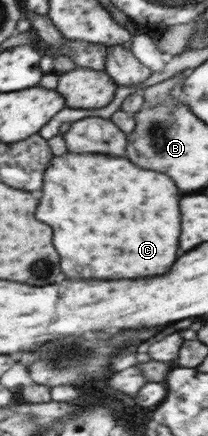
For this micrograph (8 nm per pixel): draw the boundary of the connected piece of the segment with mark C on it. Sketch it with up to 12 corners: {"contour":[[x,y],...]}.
{"contour":[[64,154],[38,220],[66,278],[174,264],[180,192],[126,158]]}

